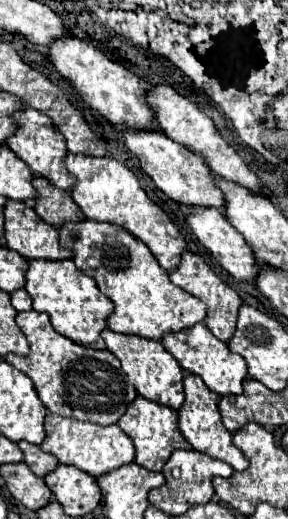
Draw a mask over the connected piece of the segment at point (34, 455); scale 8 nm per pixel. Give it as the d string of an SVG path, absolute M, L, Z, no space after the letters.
M18 442L20 450L24 452L24 462L30 466L30 470L34 474L38 474L40 478L44 478L46 474L50 474L58 462L52 454L46 454L40 450L40 446L34 446L34 444L28 444L28 442Z

